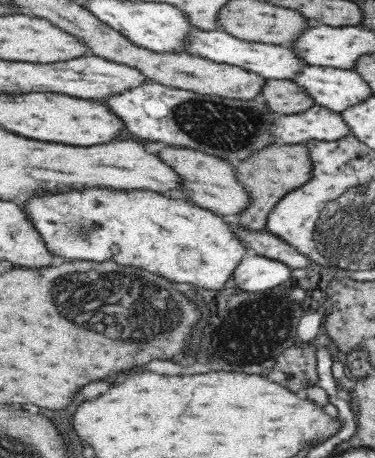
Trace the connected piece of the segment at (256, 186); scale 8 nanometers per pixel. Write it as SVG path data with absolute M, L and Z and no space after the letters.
M276 143L253 153L247 160L238 163L238 181L250 194L249 208L234 218L238 225L252 230L264 230L270 212L292 190L301 188L312 179L313 163L309 147L304 144Z

